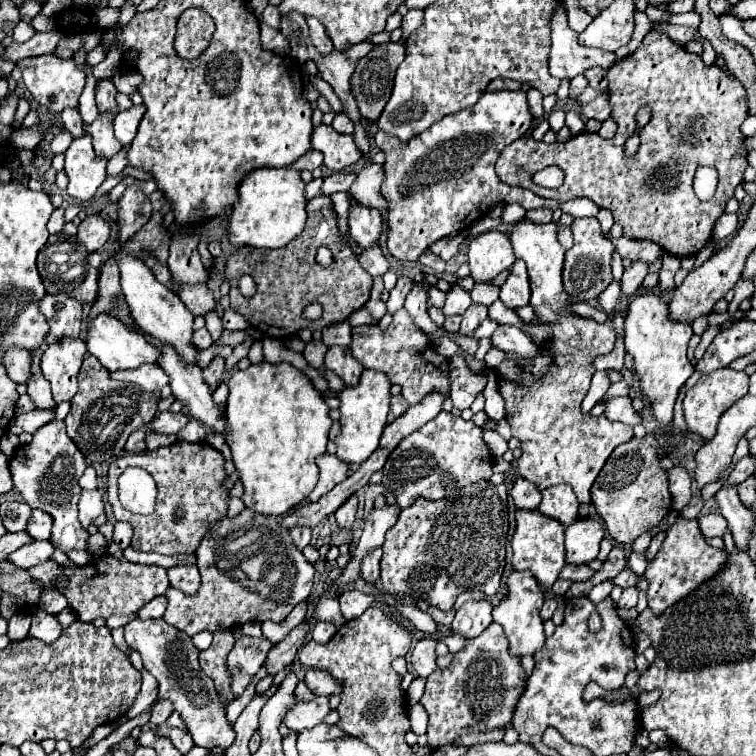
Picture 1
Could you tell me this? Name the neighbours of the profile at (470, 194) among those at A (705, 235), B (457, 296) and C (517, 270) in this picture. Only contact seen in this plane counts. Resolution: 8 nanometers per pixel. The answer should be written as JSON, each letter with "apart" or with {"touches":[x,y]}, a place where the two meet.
{"A":{"touches":[532,190]},"B":"apart","C":"apart"}

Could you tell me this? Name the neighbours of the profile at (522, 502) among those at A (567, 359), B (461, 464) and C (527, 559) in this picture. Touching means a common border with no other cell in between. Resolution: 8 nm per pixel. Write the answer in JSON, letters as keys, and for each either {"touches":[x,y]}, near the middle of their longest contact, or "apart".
{"A":{"touches":[531,482]},"B":"apart","C":{"touches":[527,510]}}

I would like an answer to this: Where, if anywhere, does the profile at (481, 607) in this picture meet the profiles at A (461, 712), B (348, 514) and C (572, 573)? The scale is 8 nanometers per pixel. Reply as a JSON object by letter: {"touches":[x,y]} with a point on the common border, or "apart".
{"A":{"touches":[481,632]},"B":"apart","C":"apart"}

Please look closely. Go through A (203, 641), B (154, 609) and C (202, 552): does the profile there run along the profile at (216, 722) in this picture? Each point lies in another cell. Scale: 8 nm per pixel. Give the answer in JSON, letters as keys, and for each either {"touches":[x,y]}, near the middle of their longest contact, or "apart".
{"A":{"touches":[194,645]},"B":{"touches":[149,618]},"C":{"touches":[173,626]}}

